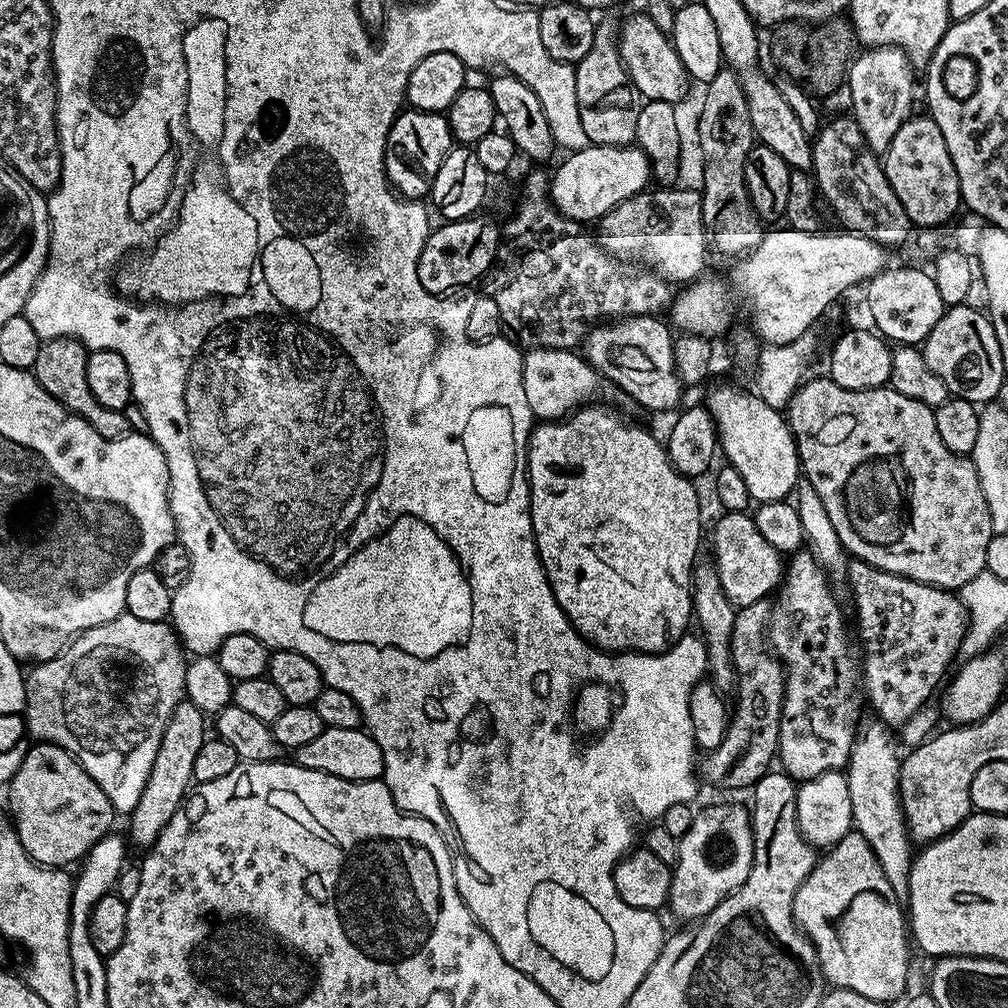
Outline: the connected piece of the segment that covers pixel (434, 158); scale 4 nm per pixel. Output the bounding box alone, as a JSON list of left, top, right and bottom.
[384,111,453,201]

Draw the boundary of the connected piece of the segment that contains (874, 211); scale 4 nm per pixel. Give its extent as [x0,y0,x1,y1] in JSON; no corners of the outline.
[812,118,914,246]

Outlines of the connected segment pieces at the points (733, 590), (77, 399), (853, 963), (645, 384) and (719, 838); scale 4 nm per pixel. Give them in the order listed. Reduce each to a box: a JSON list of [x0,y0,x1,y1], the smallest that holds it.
[[712,512,786,608],[34,336,130,440],[792,832,914,1005],[582,316,682,412],[668,804,754,922]]

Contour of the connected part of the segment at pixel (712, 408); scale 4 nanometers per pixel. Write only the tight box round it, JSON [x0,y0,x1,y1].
[708,384,802,504]

